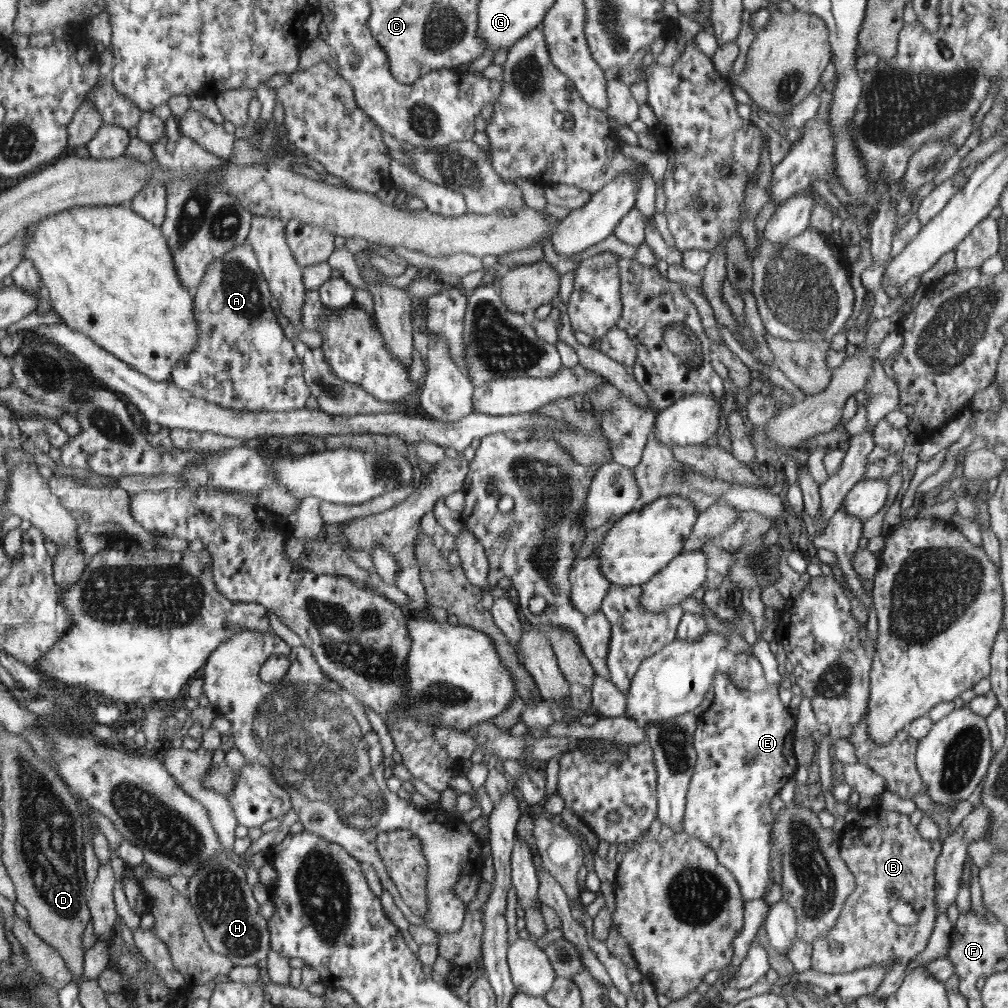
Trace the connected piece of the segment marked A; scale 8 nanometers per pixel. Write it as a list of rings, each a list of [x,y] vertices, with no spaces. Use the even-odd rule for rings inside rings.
[[[247,238],[208,266],[202,284],[194,291],[196,322],[200,326],[199,346],[192,349],[192,353],[183,354],[170,374],[178,388],[234,412],[291,411],[304,407],[311,395],[310,384],[303,375],[302,359],[294,351],[293,342],[286,340],[270,306],[271,286],[264,277]]]

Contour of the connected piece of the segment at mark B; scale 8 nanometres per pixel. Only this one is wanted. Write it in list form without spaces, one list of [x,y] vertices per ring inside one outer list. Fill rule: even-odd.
[[[875,807],[859,810],[859,812],[859,819],[852,824],[846,824],[839,837],[840,854],[843,862],[855,876],[856,888],[846,898],[834,929],[813,945],[811,969],[818,970],[823,974],[848,974],[856,970],[879,966],[890,958],[898,956],[899,960],[893,970],[885,975],[885,980],[878,991],[874,995],[870,995],[887,999],[900,989],[906,977],[905,967],[914,957],[925,950],[932,935],[937,919],[934,905],[936,900],[936,858],[942,851],[942,844],[938,840],[927,841],[922,838],[916,826],[910,822],[908,814],[898,814],[892,810],[881,810]],[[898,902],[910,904],[918,913],[918,922],[914,926],[900,926],[892,920],[890,911]]]

